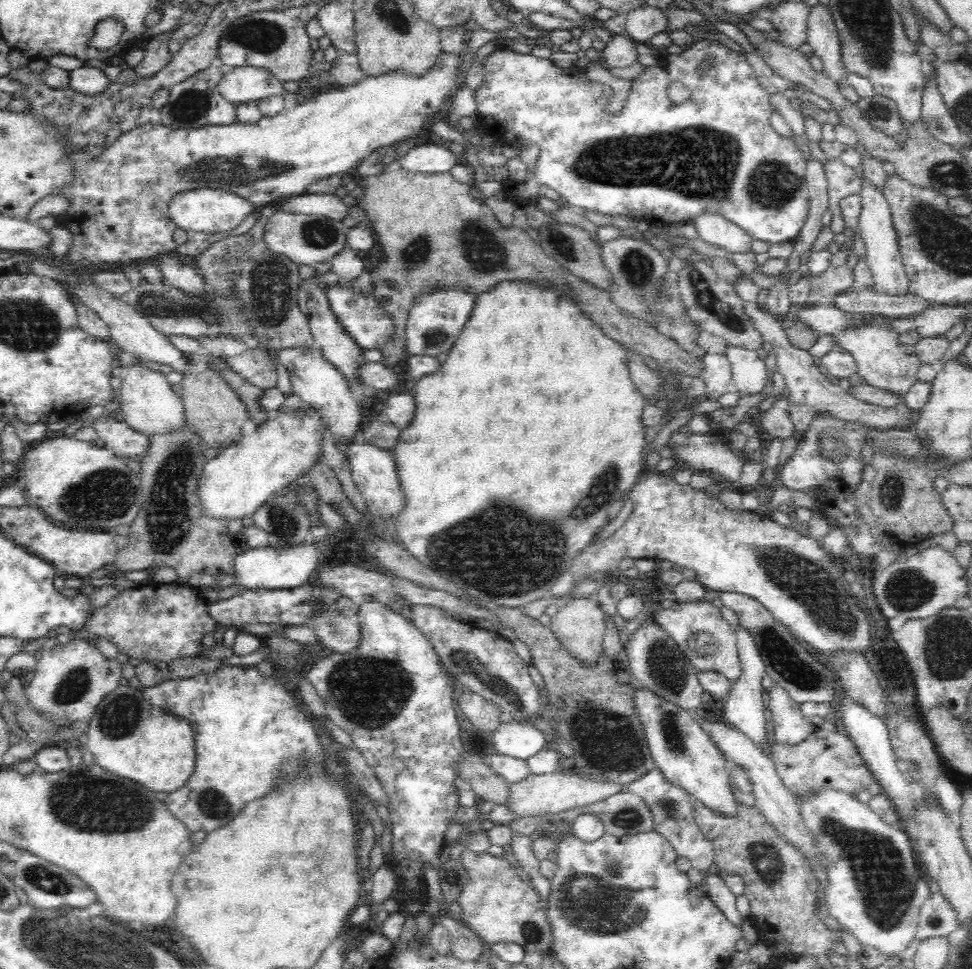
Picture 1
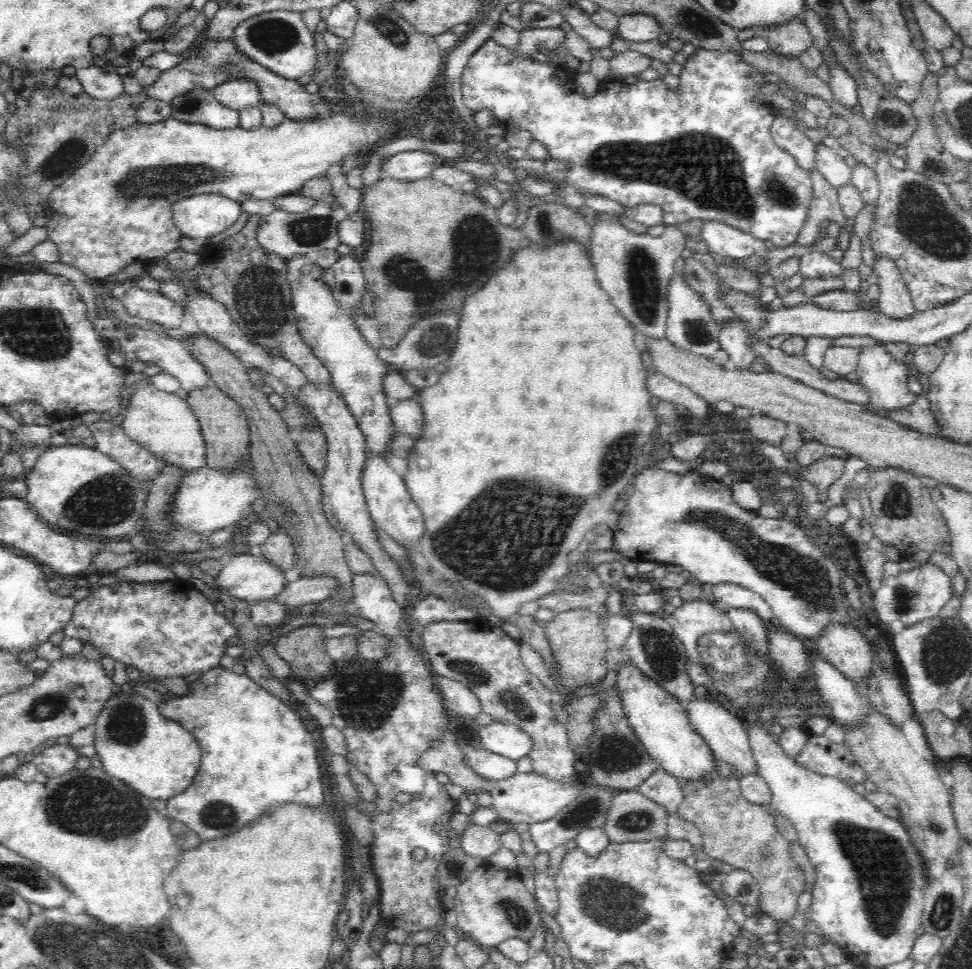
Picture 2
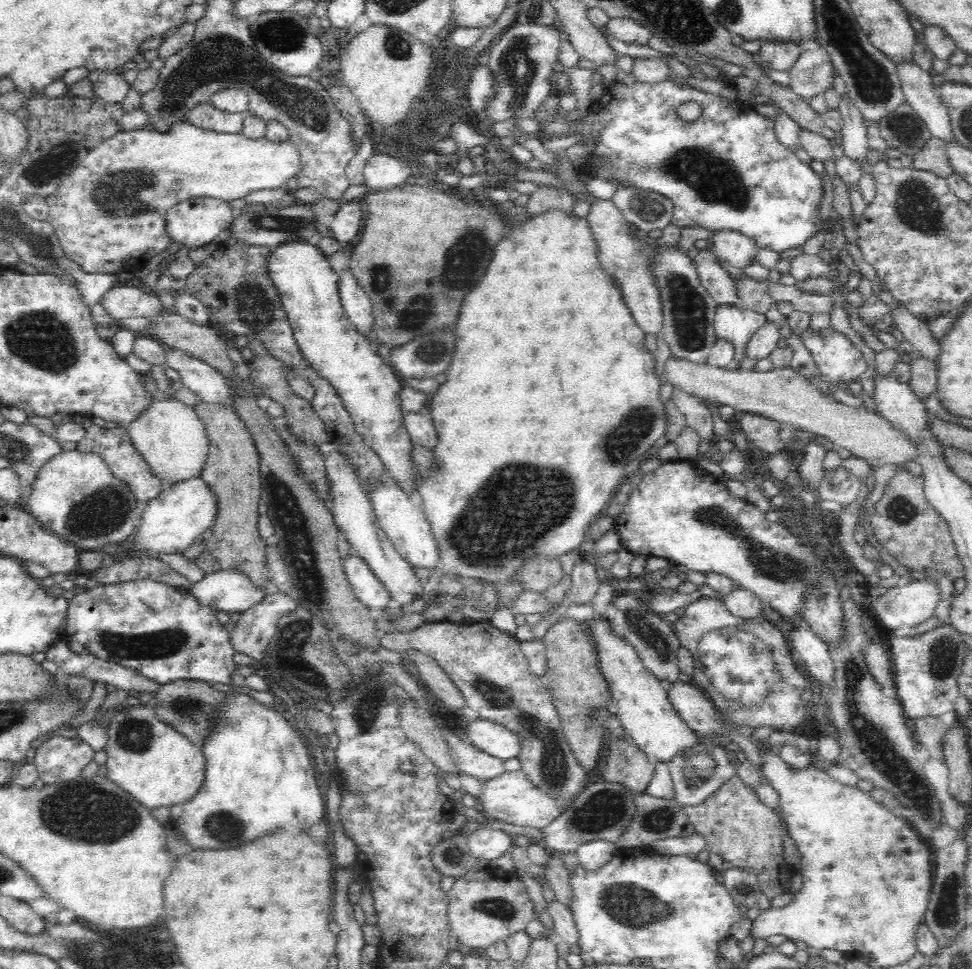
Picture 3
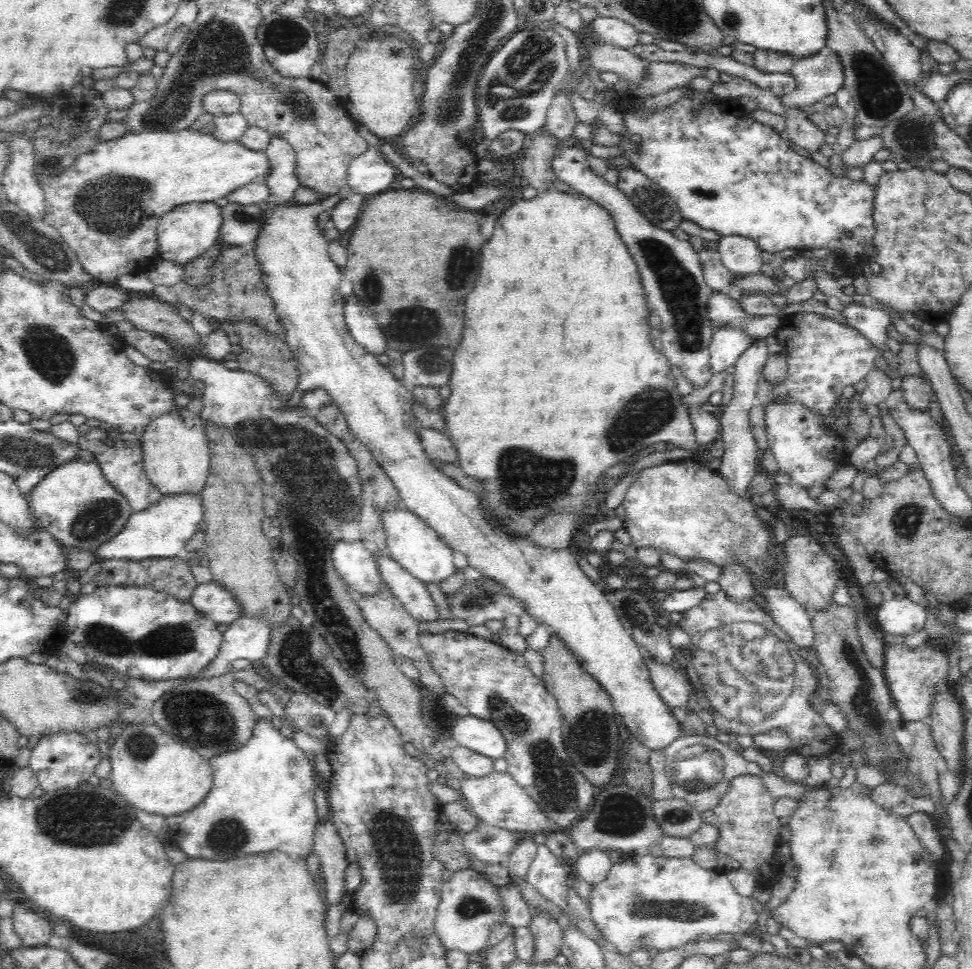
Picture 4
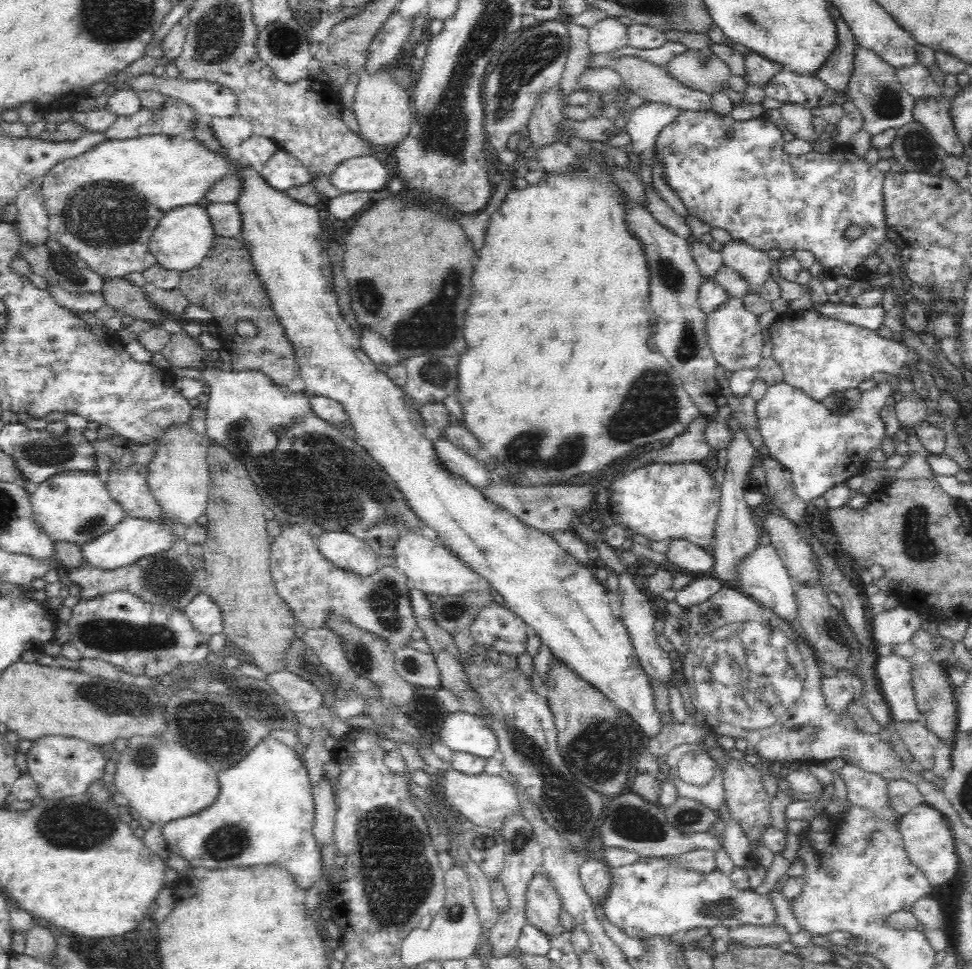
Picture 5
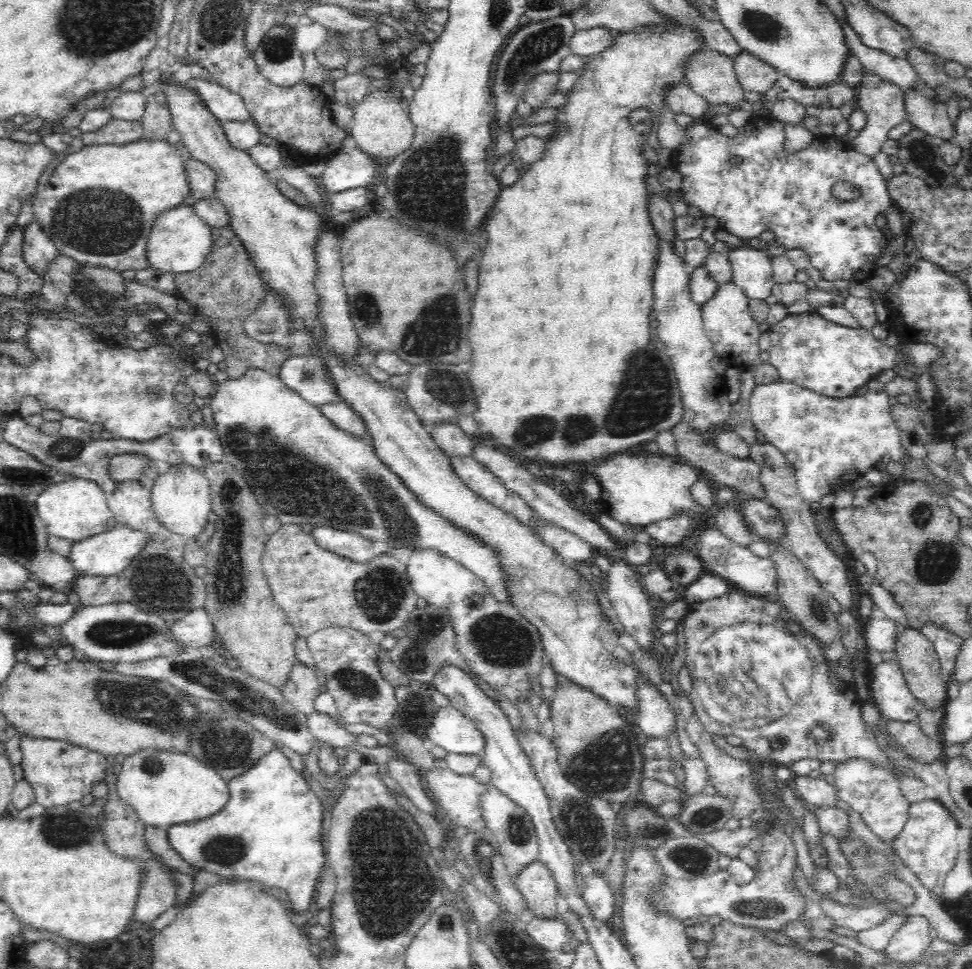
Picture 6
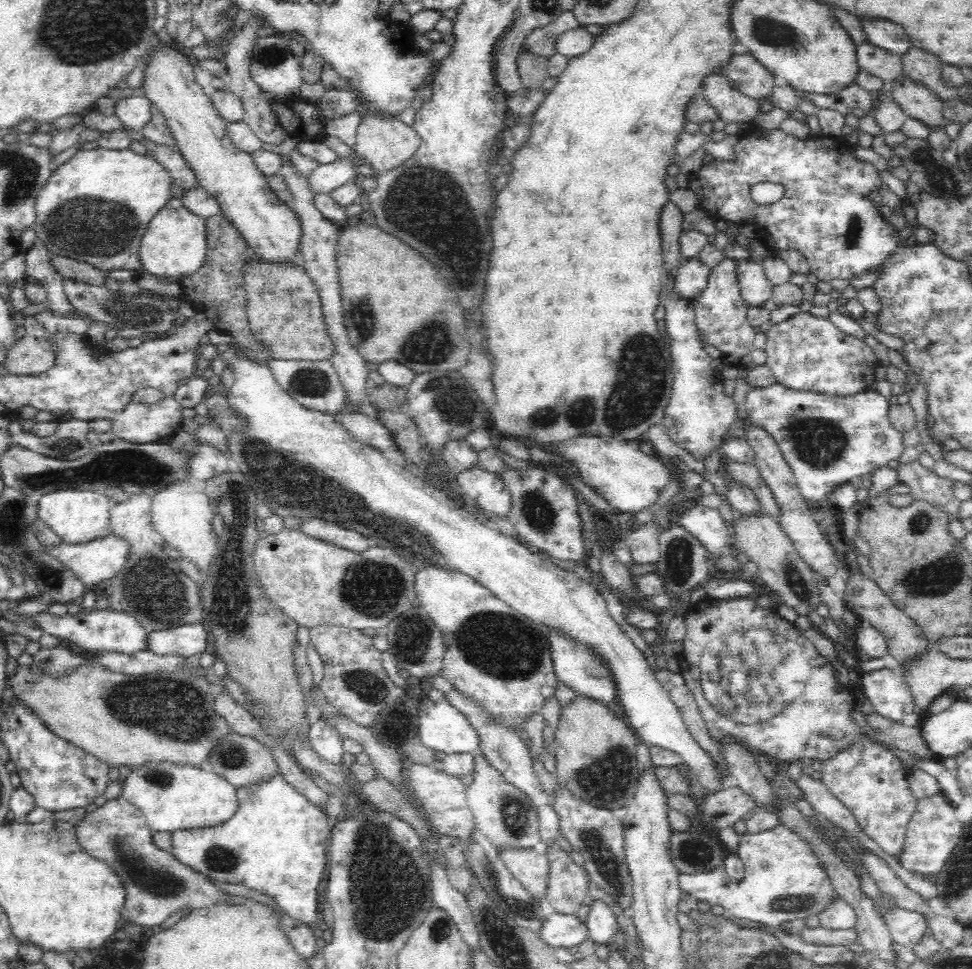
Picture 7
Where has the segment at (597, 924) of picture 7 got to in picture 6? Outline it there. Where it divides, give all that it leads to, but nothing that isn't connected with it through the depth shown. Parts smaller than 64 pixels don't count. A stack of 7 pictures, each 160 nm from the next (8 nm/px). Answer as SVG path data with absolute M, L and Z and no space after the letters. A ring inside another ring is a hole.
M586 872L583 900L594 921L610 926L616 917L616 900L607 879L602 874Z

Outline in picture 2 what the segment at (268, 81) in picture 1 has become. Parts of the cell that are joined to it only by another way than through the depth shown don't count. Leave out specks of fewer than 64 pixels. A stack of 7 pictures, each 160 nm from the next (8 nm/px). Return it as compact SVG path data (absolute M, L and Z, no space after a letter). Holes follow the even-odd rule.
M246 79L230 80L213 88L214 98L226 108L241 110L256 106L260 102L258 86Z

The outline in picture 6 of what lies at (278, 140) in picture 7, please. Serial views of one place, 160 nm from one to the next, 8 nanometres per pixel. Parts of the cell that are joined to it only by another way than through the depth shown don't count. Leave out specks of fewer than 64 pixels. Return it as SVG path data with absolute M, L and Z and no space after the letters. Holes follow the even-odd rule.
M255 3L250 18L247 18L243 42L245 50L250 56L253 56L258 46L262 44L266 33L281 21L281 17L274 11L274 7L272 3Z

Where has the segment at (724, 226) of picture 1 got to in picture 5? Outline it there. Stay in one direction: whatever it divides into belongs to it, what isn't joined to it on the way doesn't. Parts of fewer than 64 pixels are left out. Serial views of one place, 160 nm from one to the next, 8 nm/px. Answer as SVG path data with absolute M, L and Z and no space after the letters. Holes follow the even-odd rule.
M731 240L722 248L723 264L734 269L746 282L748 282L748 292L758 293L768 279L771 278L771 258L767 251L755 249L745 242Z

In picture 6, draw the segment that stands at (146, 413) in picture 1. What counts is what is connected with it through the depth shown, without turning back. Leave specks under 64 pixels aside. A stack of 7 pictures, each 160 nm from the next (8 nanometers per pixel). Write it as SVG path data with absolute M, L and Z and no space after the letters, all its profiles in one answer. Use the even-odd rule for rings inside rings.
M188 464L167 467L154 483L151 505L158 522L171 534L178 534L187 541L196 541L209 524L208 514L212 512L209 482L203 470L197 470Z

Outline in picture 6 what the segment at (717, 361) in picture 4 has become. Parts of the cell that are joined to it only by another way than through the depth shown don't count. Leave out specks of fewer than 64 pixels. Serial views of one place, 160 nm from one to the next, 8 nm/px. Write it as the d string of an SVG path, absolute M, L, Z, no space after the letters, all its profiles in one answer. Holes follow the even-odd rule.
M732 280L718 284L714 296L701 305L703 329L717 356L726 360L737 360L743 368L754 367L758 363L758 337L760 330L758 323L752 319L749 313L748 297L742 289L739 289Z

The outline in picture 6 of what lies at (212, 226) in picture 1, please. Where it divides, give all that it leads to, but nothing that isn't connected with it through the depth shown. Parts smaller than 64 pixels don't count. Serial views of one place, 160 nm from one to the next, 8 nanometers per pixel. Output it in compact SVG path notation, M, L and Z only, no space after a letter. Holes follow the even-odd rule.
M179 205L156 218L146 244L146 258L150 267L175 276L183 275L202 266L213 243L212 229L191 206Z

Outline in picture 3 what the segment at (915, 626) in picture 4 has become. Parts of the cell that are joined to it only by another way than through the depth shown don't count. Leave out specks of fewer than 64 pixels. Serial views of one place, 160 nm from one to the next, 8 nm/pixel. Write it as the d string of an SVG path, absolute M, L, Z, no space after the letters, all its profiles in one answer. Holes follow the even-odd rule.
M914 579L912 582L902 581L899 585L890 587L884 595L872 603L872 607L876 618L888 630L896 630L902 626L914 628L924 620L928 620L933 616L938 600L940 600L940 590L934 581Z

